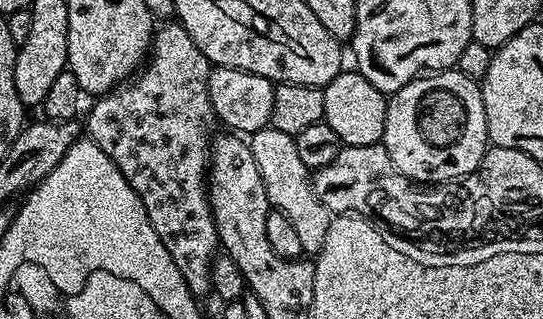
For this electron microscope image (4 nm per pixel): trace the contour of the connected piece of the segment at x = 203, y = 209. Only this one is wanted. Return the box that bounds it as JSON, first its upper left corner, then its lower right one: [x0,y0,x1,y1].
[84,24,220,298]

